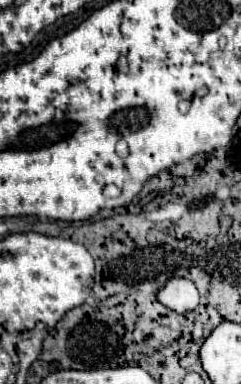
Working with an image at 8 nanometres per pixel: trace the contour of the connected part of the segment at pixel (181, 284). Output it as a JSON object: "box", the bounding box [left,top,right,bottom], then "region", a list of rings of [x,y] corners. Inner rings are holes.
{"box":[156,278,200,314],"region":[[[170,278],[156,294],[158,302],[164,304],[166,308],[170,308],[172,312],[178,314],[186,314],[190,310],[196,310],[200,304],[200,294],[198,288],[192,280],[188,278]]]}

